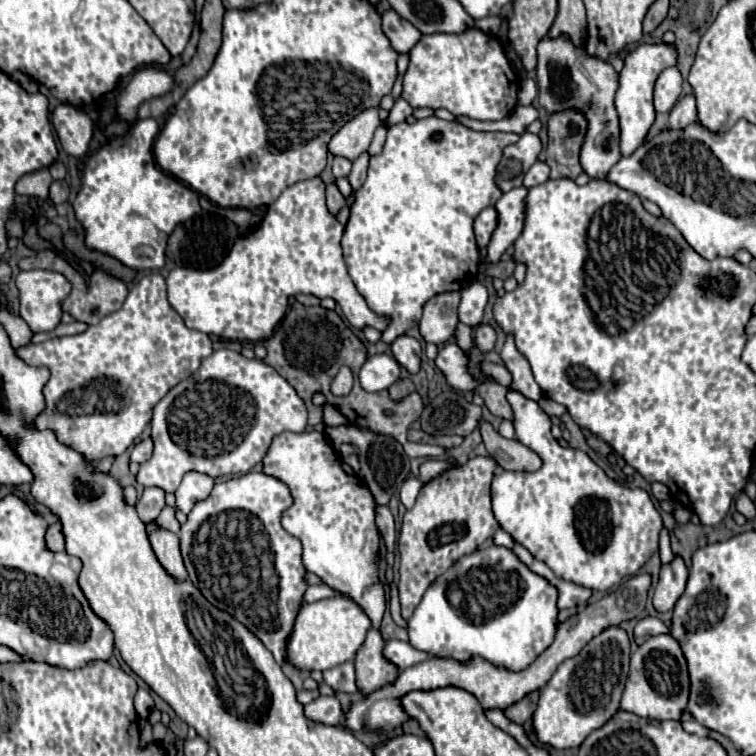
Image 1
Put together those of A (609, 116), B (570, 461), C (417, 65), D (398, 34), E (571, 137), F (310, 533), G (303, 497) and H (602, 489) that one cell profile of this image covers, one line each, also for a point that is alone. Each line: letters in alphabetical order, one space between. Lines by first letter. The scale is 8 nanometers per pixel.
A
B H
C
D
E
F G

